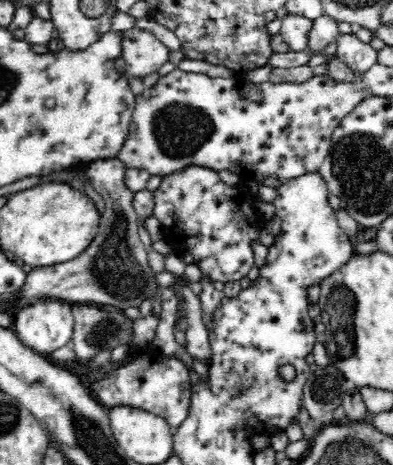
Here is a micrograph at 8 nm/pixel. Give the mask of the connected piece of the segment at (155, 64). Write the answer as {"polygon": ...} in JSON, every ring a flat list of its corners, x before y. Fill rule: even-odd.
{"polygon":[[135,26,122,31,121,46,126,62,123,72,128,77,141,79,151,72,157,72,168,61,171,52,162,36]]}

